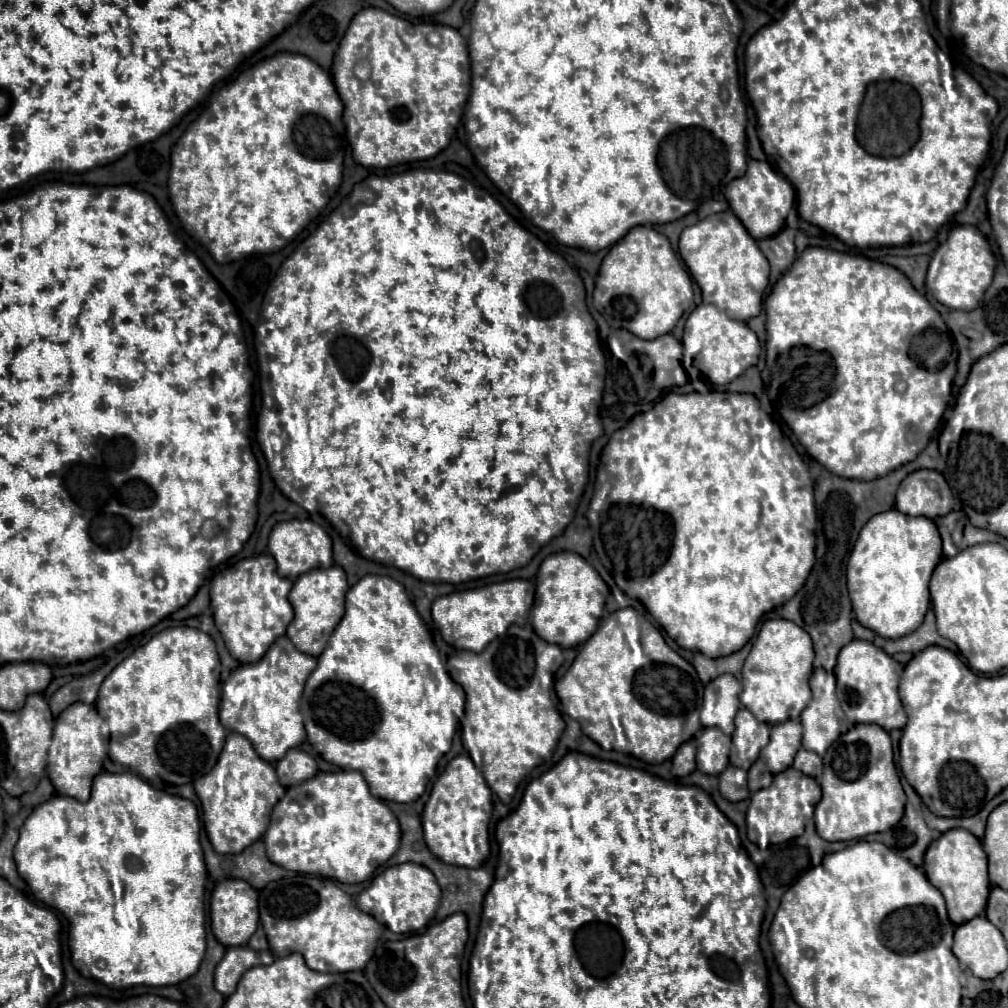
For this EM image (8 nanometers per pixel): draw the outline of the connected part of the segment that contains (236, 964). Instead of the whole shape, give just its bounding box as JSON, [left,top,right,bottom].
[215,947,274,995]

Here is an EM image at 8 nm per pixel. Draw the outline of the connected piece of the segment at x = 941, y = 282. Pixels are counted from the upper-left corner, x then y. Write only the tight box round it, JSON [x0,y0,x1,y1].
[925,225,995,311]

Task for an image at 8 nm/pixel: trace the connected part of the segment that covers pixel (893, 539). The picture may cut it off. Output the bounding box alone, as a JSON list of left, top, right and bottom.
[847,509,941,639]

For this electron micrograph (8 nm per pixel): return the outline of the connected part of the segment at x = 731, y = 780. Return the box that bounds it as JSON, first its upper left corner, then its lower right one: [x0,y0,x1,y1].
[719,765,749,801]

